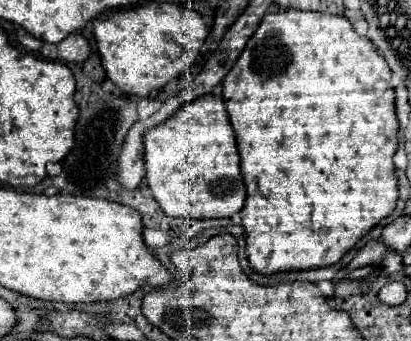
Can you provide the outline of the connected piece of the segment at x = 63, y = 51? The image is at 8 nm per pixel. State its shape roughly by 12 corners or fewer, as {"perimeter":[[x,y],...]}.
{"perimeter":[[79,33],[57,45],[33,35],[19,37],[27,49],[65,63],[83,63],[91,55],[87,39]]}

